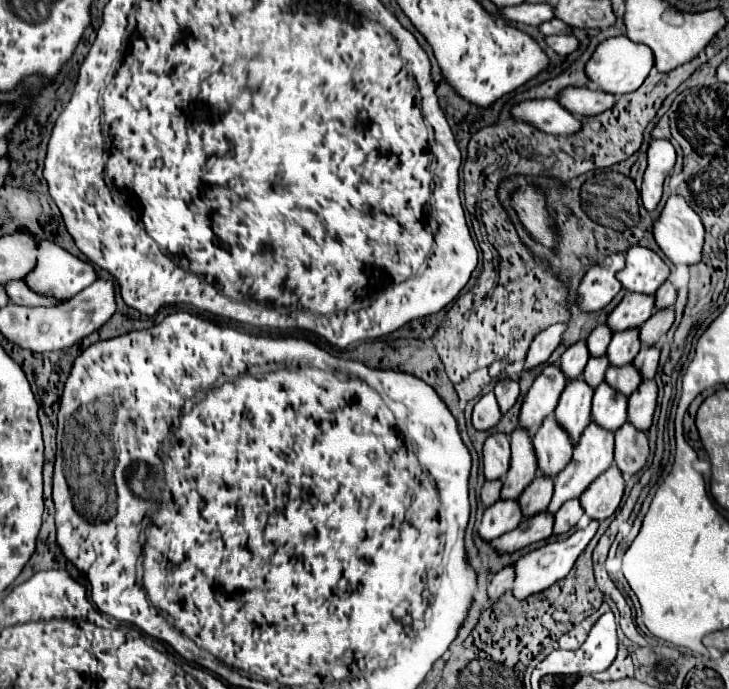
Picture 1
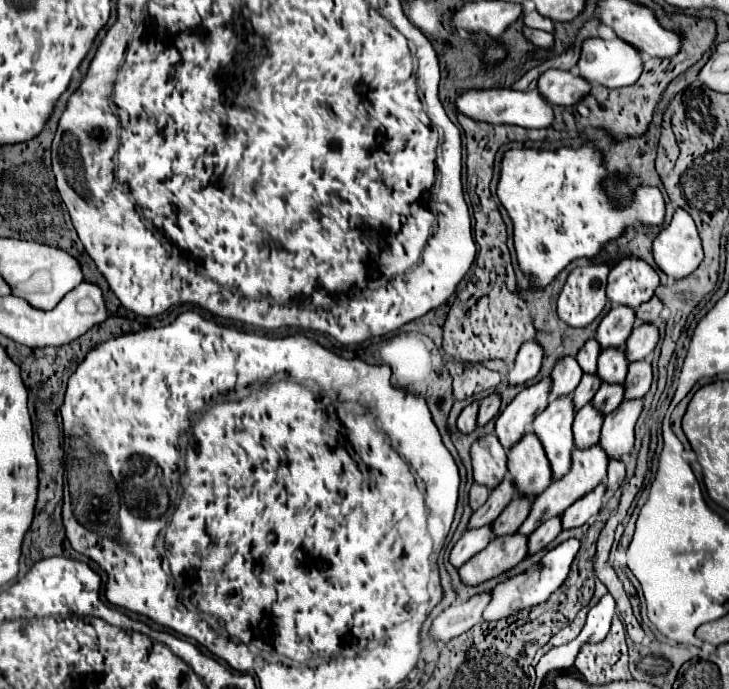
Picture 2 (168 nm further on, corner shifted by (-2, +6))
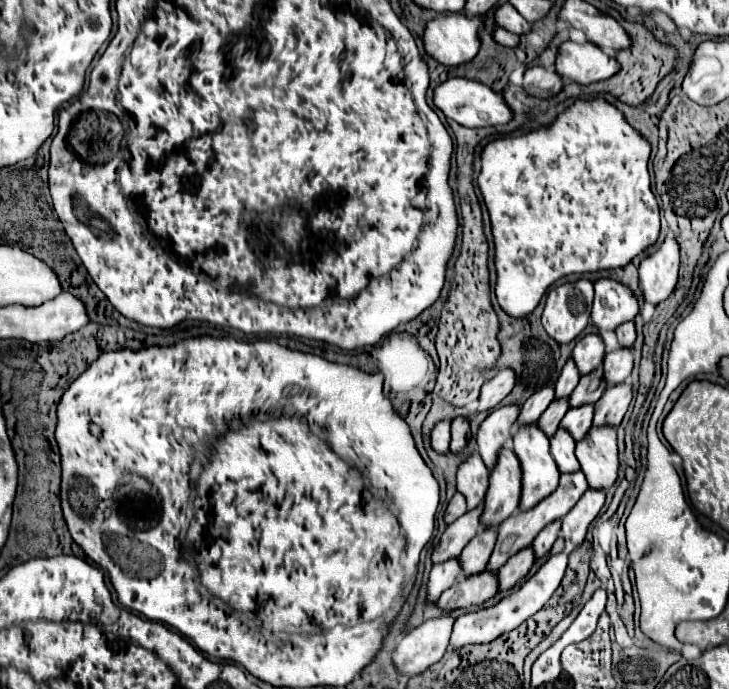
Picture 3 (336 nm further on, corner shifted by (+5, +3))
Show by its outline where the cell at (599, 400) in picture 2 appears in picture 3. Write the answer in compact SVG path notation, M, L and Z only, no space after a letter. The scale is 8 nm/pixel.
M592 405L568 409L566 417L562 417L562 421L560 421L560 429L566 429L574 437L574 441L580 441L582 437L586 437L586 433L592 427L592 415L594 415Z

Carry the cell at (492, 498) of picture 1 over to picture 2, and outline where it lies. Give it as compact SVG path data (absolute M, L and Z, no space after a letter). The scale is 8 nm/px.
M473 484L471 492L469 492L469 504L471 504L471 508L473 508L473 510L481 508L481 506L487 502L489 494L491 494L491 490L489 490L487 486L481 486L481 484Z

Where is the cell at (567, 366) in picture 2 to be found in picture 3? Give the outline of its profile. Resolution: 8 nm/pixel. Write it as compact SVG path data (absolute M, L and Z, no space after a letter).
M544 387L538 393L534 393L522 407L516 419L516 425L534 425L538 421L538 417L544 413L544 409L552 403L554 399L554 389L552 387Z

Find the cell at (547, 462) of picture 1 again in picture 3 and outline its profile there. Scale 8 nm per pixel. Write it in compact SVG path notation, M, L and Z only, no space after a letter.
M502 449L498 463L490 473L490 485L484 497L482 527L496 529L504 519L508 519L520 501L520 463L512 449Z

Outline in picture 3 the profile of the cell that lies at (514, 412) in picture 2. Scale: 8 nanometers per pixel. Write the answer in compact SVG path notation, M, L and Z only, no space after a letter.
M506 405L506 407L494 409L480 425L476 441L478 441L478 453L486 469L492 469L496 465L500 449L510 445L512 427L514 427L516 417L518 417L518 407Z

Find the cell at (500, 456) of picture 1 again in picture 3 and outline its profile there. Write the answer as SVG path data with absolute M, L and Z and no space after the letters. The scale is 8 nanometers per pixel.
M478 453L470 455L460 465L458 475L456 475L456 489L458 489L458 493L462 493L466 497L468 511L482 503L486 489L488 489L488 477L490 477L490 471L484 467Z

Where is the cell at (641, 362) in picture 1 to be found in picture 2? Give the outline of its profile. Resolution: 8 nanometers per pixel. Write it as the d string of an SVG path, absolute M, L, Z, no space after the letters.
M647 360L629 364L629 378L625 380L625 400L643 398L653 382L653 368Z

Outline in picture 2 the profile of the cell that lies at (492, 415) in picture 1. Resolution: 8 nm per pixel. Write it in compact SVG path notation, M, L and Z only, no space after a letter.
M471 402L467 408L463 408L459 420L457 420L457 428L463 434L473 434L477 430L477 410L479 410L479 402Z

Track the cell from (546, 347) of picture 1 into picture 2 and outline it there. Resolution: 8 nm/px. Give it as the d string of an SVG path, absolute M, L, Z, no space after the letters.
M533 338L529 342L525 342L525 346L521 346L517 360L515 360L515 368L509 372L509 384L523 384L531 378L535 378L541 370L541 344Z

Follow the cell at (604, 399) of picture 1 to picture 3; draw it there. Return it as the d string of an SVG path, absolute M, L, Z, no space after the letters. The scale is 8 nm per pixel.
M558 429L556 435L550 439L550 453L558 465L560 473L574 473L580 469L578 459L574 455L574 439L564 429Z

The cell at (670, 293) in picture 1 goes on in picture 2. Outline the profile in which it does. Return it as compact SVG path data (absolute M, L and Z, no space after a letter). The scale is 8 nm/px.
M653 296L649 302L645 302L645 304L641 304L637 308L637 318L643 320L643 322L657 322L661 310L663 310L661 298L659 296Z

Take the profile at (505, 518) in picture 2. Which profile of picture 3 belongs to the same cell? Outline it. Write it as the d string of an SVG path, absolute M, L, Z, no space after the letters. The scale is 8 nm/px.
M484 529L474 535L474 539L464 547L464 551L458 557L464 577L472 577L486 569L486 563L494 549L494 541L496 541L494 529Z

